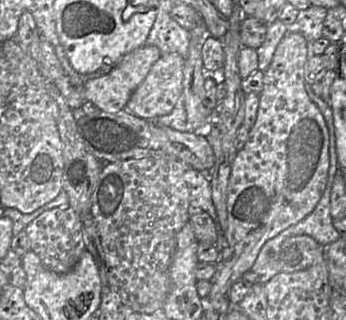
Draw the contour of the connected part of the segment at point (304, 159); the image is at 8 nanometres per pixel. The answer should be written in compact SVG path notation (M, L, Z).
M287 30L270 65L264 71L257 118L249 130L244 147L236 153L227 185L227 228L222 234L222 241L231 246L234 253L231 259L216 262L210 293L203 300L227 295L232 285L242 279L243 274L252 267L262 246L310 214L325 190L330 166L329 131L323 114L305 89L304 75L308 58L305 38L300 33Z

